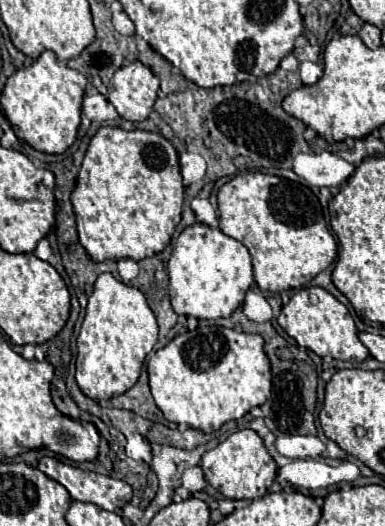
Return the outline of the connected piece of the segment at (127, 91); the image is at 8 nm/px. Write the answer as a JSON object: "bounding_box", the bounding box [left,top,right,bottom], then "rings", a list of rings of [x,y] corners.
{"bounding_box":[108,62,158,120],"rings":[[[132,62],[122,66],[108,84],[108,100],[114,104],[116,112],[130,120],[146,120],[152,112],[158,94],[158,78],[142,62]]]}

